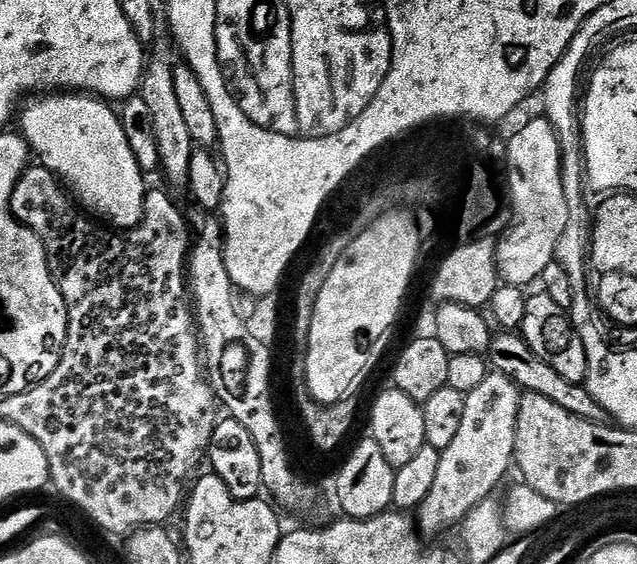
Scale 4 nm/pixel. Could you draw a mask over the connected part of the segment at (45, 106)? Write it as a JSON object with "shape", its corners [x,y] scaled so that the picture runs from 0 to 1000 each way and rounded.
{"shape":[[[80,161],[49,177],[55,176],[57,179],[49,179],[38,190],[36,202],[33,193],[27,207],[28,234],[35,236],[42,250],[53,284],[91,314],[107,344],[144,387],[154,388],[163,401],[181,410],[210,406],[224,387],[234,328],[224,323],[226,303],[203,262],[203,246],[196,246],[185,199],[166,177],[130,161]]]}

